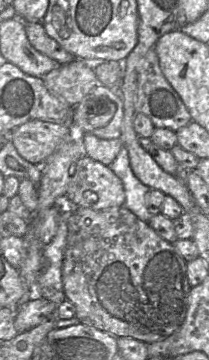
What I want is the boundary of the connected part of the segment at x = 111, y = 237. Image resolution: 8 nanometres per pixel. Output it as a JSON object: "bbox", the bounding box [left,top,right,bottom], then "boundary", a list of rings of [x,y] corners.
{"bbox":[62,206,191,344],"boundary":[[[69,206],[66,215],[67,242],[62,265],[62,282],[64,297],[72,302],[76,309],[75,317],[80,323],[107,332],[116,338],[129,337],[146,344],[164,340],[183,324],[189,307],[191,286],[187,278],[187,261],[177,252],[173,243],[160,237],[148,222],[140,220],[126,207],[95,210],[91,208]]]}

